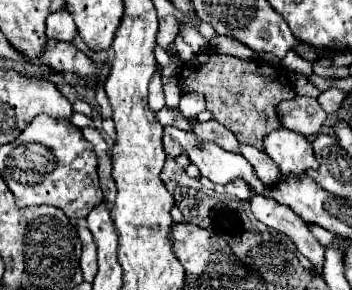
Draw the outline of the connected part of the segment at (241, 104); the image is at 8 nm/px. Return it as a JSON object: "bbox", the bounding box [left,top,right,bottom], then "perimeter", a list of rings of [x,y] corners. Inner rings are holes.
{"bbox":[178,48,296,150],"perimeter":[[[212,48],[196,52],[190,62],[180,66],[178,88],[180,94],[202,94],[206,98],[206,110],[212,114],[212,120],[224,124],[240,140],[240,144],[248,144],[260,150],[264,150],[264,136],[282,126],[280,118],[276,116],[276,106],[282,100],[296,96],[288,72],[282,66],[270,64],[266,60],[240,60],[228,54],[220,54]]]}

